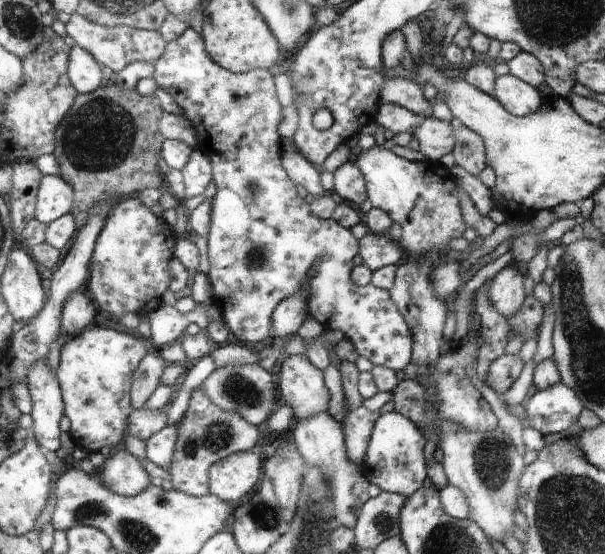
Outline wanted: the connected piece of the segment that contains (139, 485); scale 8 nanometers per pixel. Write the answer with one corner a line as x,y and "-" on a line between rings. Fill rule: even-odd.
127,449
117,452
112,457
107,456
100,473
103,482
123,496
139,496
156,482
151,480
139,457

